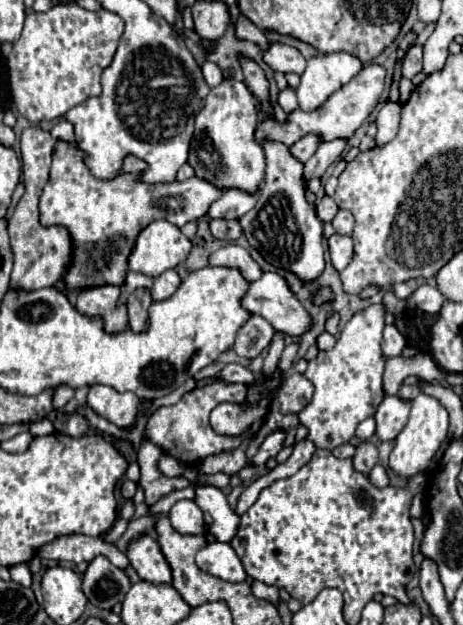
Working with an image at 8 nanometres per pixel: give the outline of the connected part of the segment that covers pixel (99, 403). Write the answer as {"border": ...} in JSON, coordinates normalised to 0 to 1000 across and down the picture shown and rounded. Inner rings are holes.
{"border":[[[201,616],[188,632],[188,648],[253,683],[279,683],[292,674],[296,645],[287,629],[253,629],[231,616]]]}

